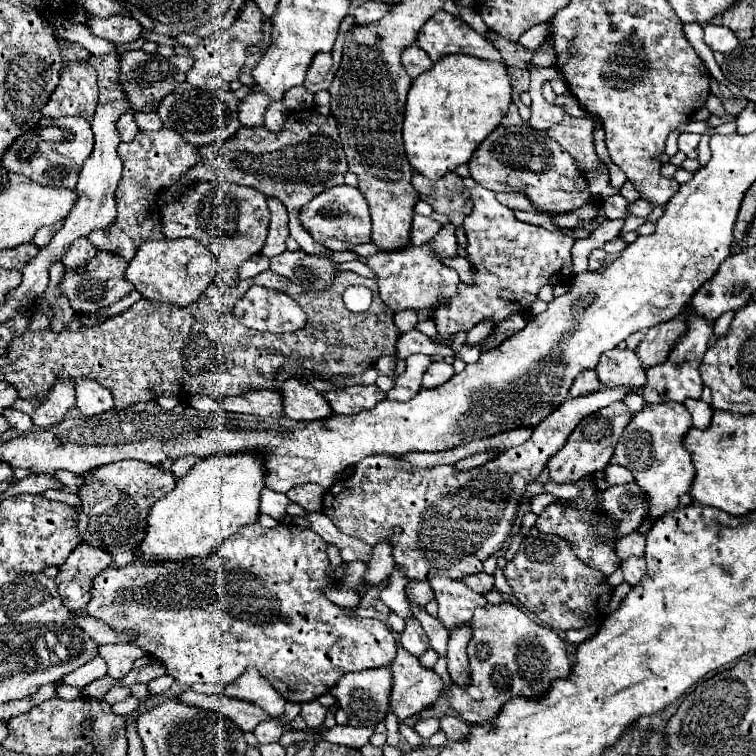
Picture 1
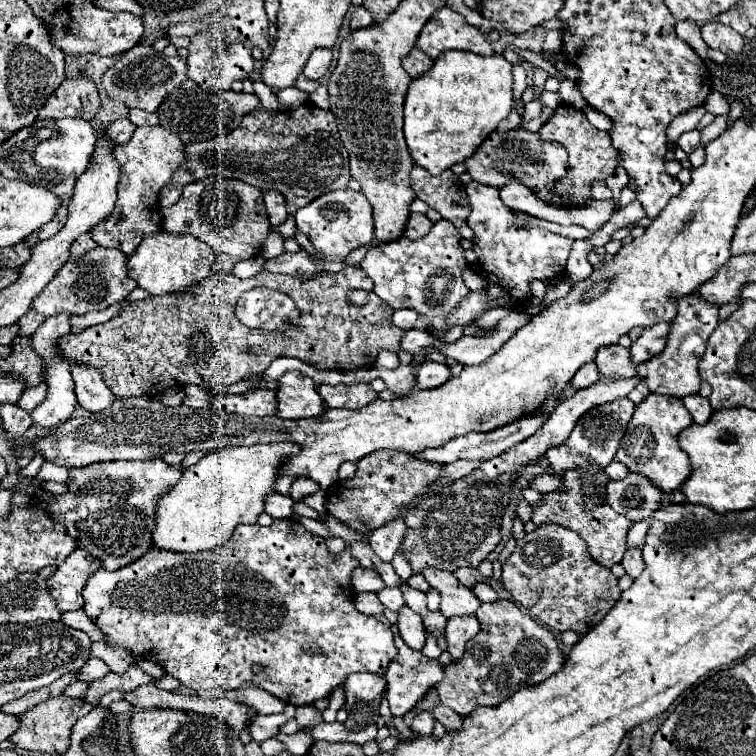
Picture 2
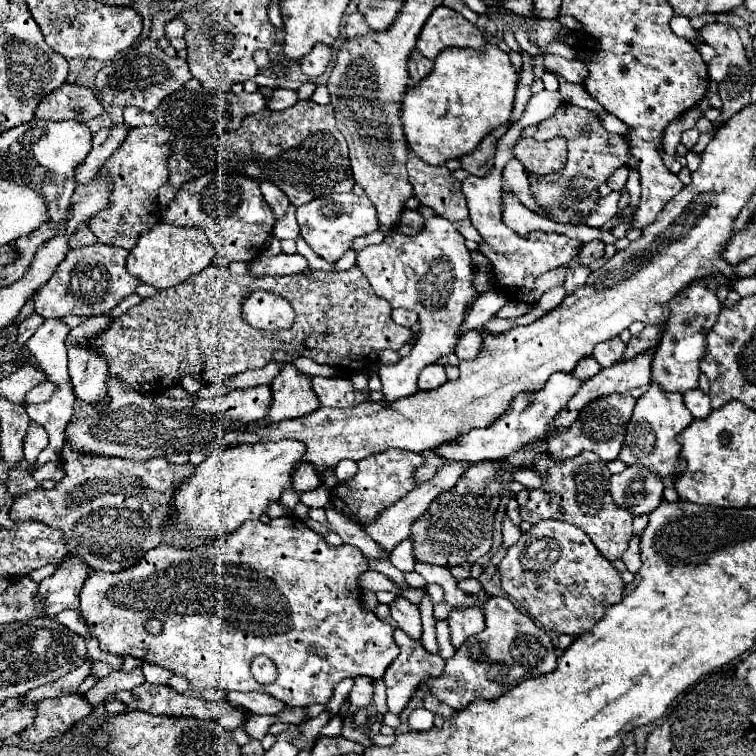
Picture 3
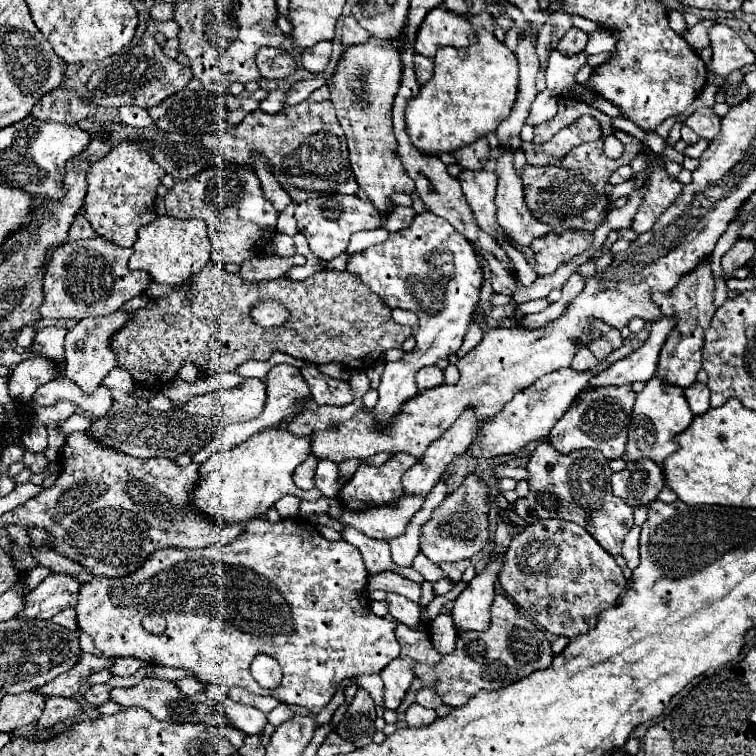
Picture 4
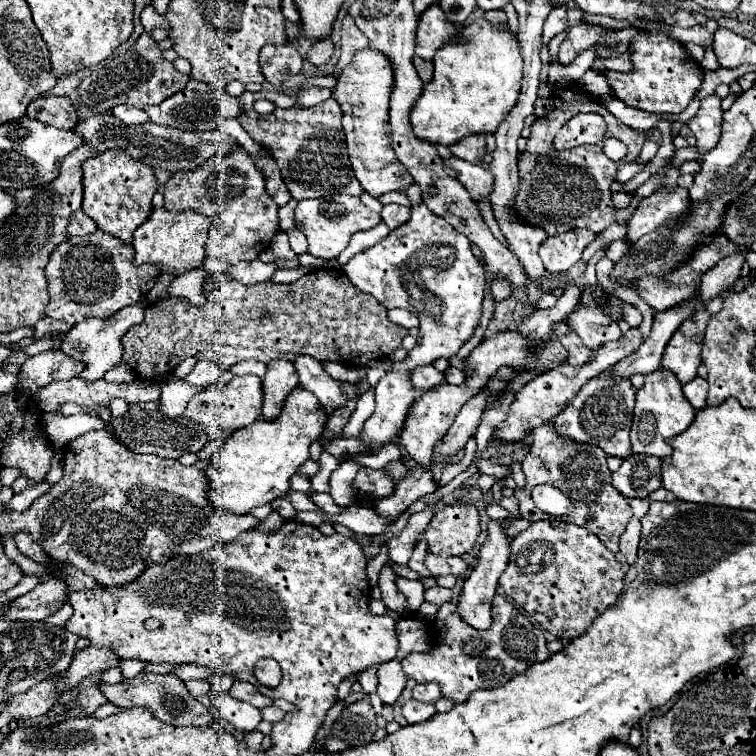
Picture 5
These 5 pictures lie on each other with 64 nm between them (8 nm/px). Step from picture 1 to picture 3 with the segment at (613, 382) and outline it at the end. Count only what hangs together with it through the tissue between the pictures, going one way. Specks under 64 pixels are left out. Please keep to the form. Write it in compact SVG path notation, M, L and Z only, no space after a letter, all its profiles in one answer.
M616 336L604 344L598 344L594 348L594 358L596 362L602 366L602 368L610 368L614 364L620 364L624 362L624 350L626 346L622 344L622 340Z

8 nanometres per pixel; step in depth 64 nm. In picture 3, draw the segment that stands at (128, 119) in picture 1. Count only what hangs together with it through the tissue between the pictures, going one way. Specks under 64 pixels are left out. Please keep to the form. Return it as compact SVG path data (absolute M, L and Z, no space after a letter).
M116 124L112 128L102 128L94 134L94 146L92 152L86 156L84 164L80 166L80 172L76 172L76 182L84 184L84 180L92 180L96 168L100 168L112 152L126 140L128 136L128 126L126 124Z

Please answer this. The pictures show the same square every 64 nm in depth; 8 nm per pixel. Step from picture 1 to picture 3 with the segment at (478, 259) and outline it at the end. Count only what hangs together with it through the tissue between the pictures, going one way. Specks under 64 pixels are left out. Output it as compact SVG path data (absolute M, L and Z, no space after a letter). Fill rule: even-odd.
M492 170L492 176L468 176L466 184L462 184L462 192L468 200L470 208L470 220L472 226L482 236L482 242L478 244L478 252L488 258L490 266L496 272L494 288L498 288L504 294L516 294L516 290L524 290L524 276L540 276L544 272L550 272L558 266L568 264L582 248L582 242L572 240L562 234L554 232L530 232L526 236L520 236L512 232L504 220L502 220L502 170ZM512 292L512 293L509 293Z

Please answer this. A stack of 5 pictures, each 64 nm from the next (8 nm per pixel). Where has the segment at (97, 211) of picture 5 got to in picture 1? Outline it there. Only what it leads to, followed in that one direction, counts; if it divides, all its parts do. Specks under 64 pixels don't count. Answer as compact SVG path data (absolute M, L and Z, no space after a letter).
M158 130L158 132L138 132L136 140L128 144L120 144L118 156L124 164L122 180L118 186L118 218L112 228L92 232L88 240L96 250L112 252L130 262L136 254L136 248L146 240L162 240L162 224L160 224L160 206L158 196L164 188L176 184L196 162L200 162L198 148L186 142L174 130Z

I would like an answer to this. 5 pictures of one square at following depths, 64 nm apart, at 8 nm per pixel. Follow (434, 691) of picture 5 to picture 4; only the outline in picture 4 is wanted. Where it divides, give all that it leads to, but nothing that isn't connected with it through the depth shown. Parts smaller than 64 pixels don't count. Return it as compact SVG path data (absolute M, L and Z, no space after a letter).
M422 688L418 694L416 694L416 702L424 708L432 708L436 710L438 706L442 706L442 700L440 696L436 696L436 692L432 692L432 688Z

